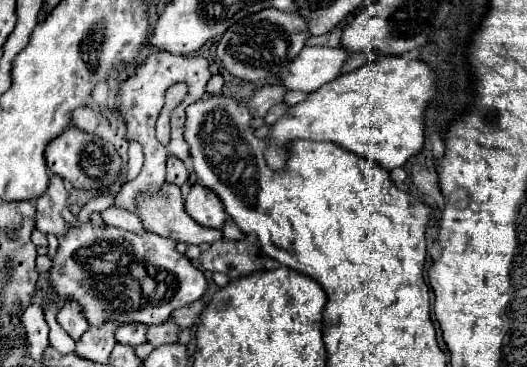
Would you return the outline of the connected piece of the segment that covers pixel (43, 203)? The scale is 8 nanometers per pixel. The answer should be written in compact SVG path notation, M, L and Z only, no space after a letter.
M58 175L50 177L48 191L36 199L36 229L62 237L70 231L70 223L62 219L62 211L68 207L68 187Z

